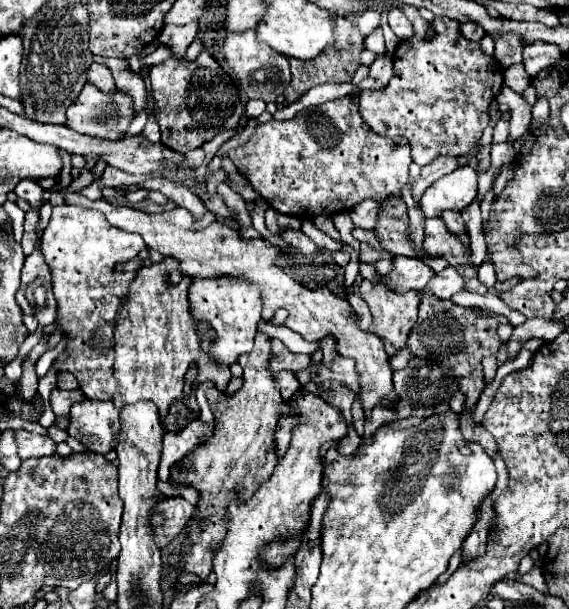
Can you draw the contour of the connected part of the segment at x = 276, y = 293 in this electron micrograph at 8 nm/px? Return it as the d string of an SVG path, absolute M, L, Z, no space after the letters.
M68 192L64 194L66 204L80 204L88 208L100 210L106 220L122 228L126 232L140 234L148 248L158 250L164 256L176 258L180 262L180 268L176 270L178 276L198 276L198 278L218 278L218 276L238 276L258 286L264 300L262 318L270 322L274 318L274 312L278 308L288 310L288 318L284 326L292 328L294 332L302 334L308 342L318 342L326 338L326 334L332 334L336 338L336 352L342 356L348 356L356 360L356 372L360 372L360 402L364 408L366 418L370 416L372 408L376 404L384 404L386 408L396 406L396 392L392 386L392 366L390 356L384 350L384 342L368 332L362 332L356 324L356 318L350 312L350 306L346 300L334 296L330 290L308 290L294 282L284 270L274 266L273 257L279 253L274 244L265 239L242 240L238 232L226 224L214 222L204 230L194 230L194 216L186 208L174 208L170 212L160 214L148 214L136 208L114 208L106 200L88 200L80 192Z

